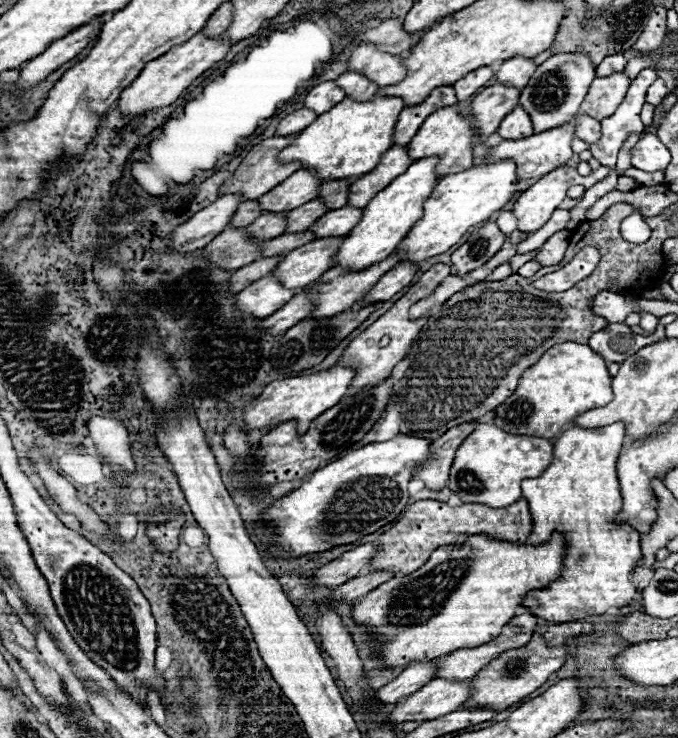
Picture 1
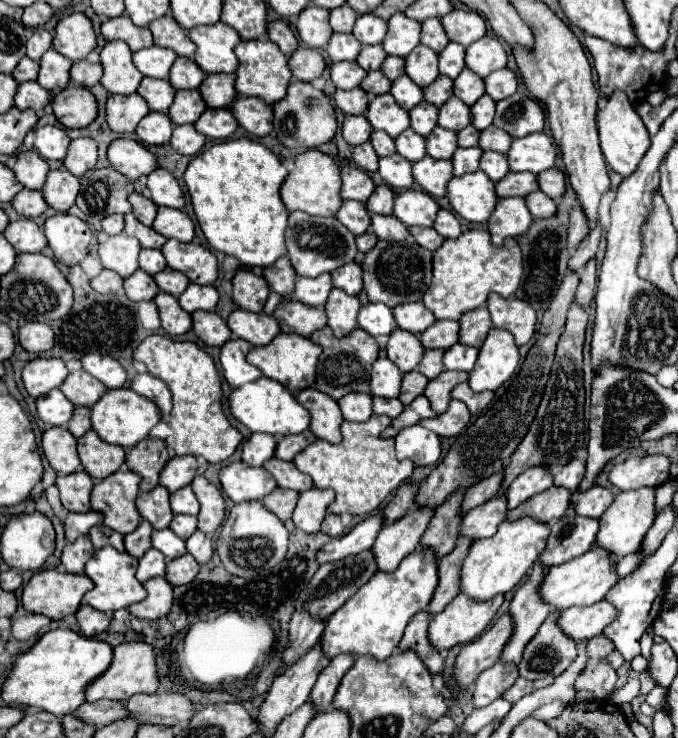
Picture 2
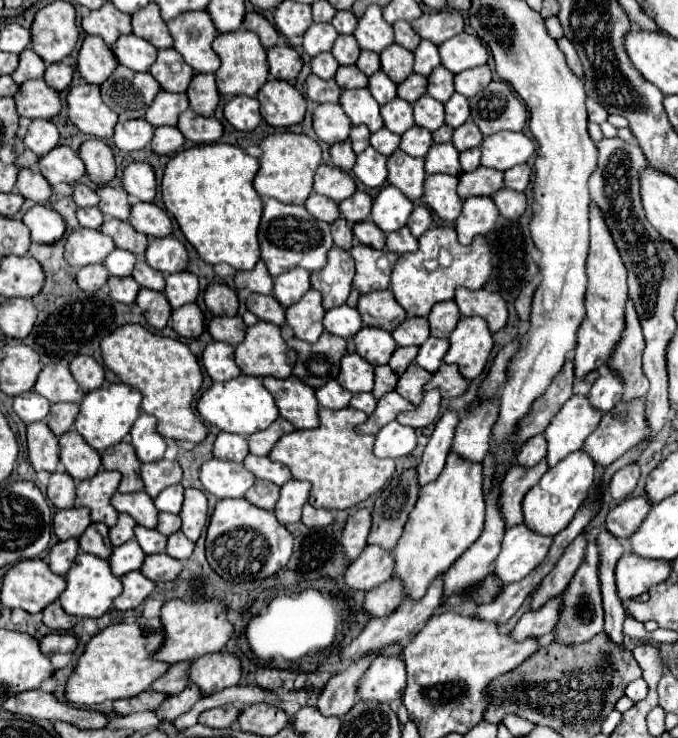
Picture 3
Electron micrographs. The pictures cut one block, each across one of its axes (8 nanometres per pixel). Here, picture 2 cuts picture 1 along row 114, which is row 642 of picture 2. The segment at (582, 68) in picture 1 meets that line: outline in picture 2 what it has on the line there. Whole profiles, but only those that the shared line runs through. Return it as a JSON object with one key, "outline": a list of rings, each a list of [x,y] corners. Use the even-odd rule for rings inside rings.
{"outline":[[[556,614],[548,616],[538,634],[528,642],[518,666],[520,676],[528,680],[558,676],[576,658],[576,642],[562,634],[556,620]]]}

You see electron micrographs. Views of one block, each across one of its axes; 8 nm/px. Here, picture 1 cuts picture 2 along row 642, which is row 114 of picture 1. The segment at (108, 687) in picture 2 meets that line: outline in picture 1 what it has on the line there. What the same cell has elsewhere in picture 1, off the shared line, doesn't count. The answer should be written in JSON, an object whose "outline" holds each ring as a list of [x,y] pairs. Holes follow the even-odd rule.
{"outline":[[[204,34],[192,36],[192,40],[186,40],[184,44],[168,50],[158,60],[148,62],[144,70],[140,72],[140,76],[128,88],[122,90],[120,100],[118,100],[118,110],[124,116],[138,118],[138,116],[146,116],[148,112],[156,108],[176,102],[178,96],[190,86],[194,78],[198,78],[202,72],[206,72],[216,62],[220,62],[228,52],[230,52],[230,46],[222,38],[208,38]]]}

